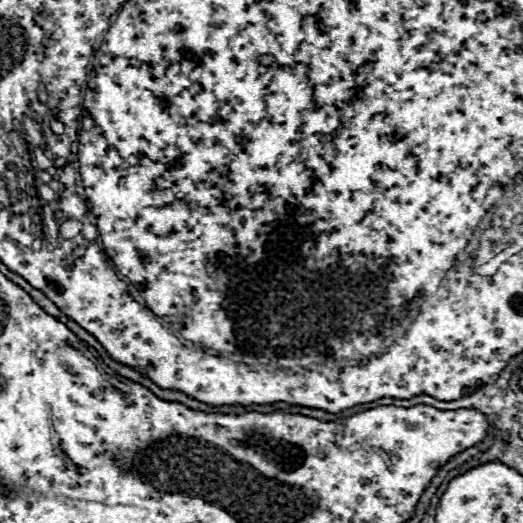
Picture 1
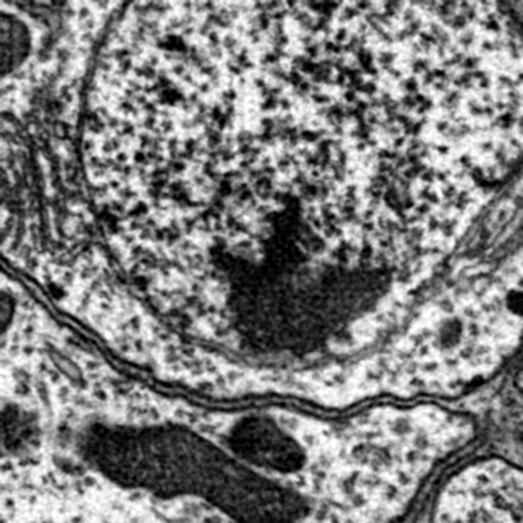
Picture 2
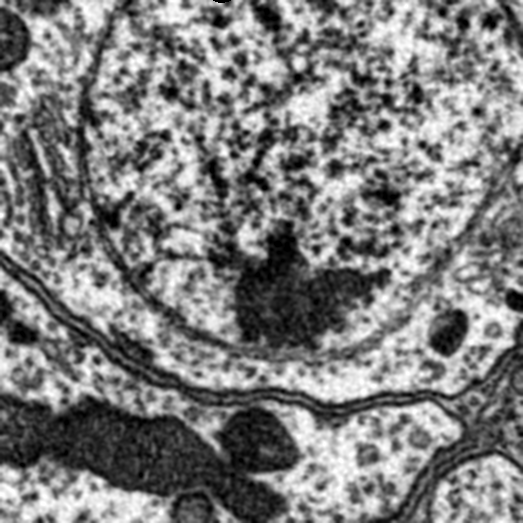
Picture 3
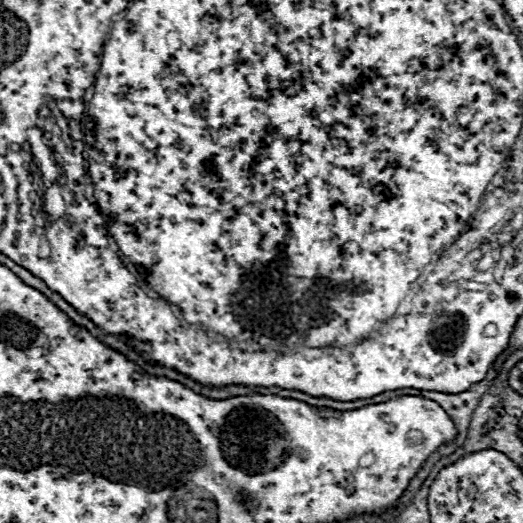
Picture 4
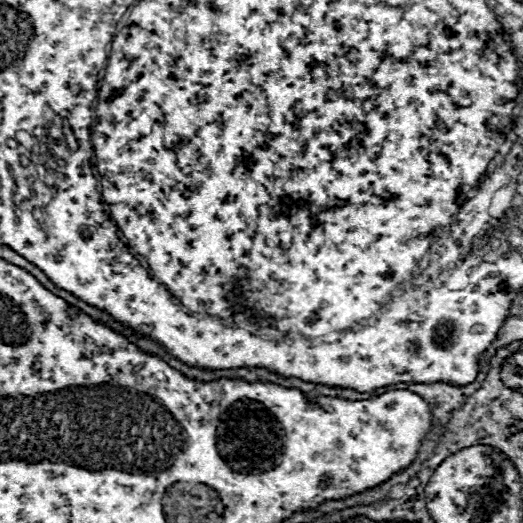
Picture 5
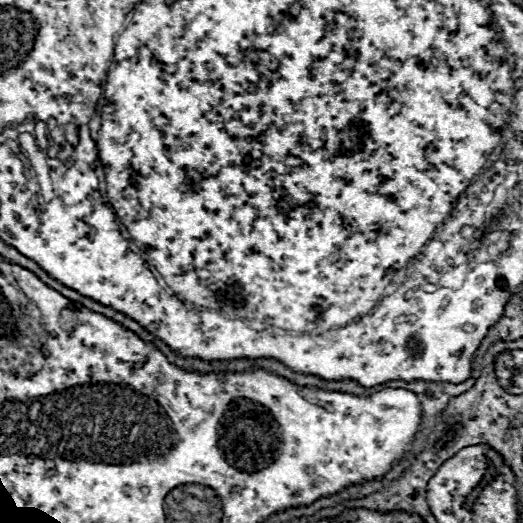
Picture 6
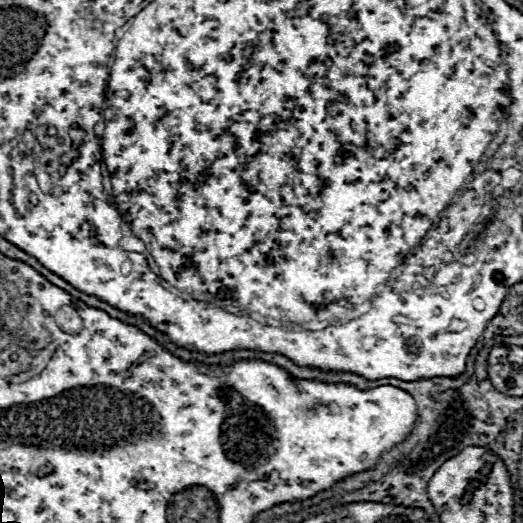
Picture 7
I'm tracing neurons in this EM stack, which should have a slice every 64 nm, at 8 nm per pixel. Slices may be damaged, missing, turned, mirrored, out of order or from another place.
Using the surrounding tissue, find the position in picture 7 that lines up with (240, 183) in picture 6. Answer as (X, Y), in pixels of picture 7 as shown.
(240, 183)

